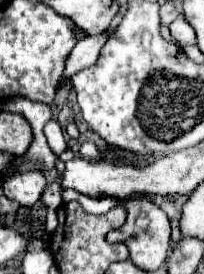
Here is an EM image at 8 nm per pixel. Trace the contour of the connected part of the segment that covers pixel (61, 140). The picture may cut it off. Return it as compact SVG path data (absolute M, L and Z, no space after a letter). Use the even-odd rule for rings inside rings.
M50 120L46 123L43 131L48 145L50 145L50 149L52 149L54 153L62 153L62 151L66 150L66 141L63 131L57 121Z

